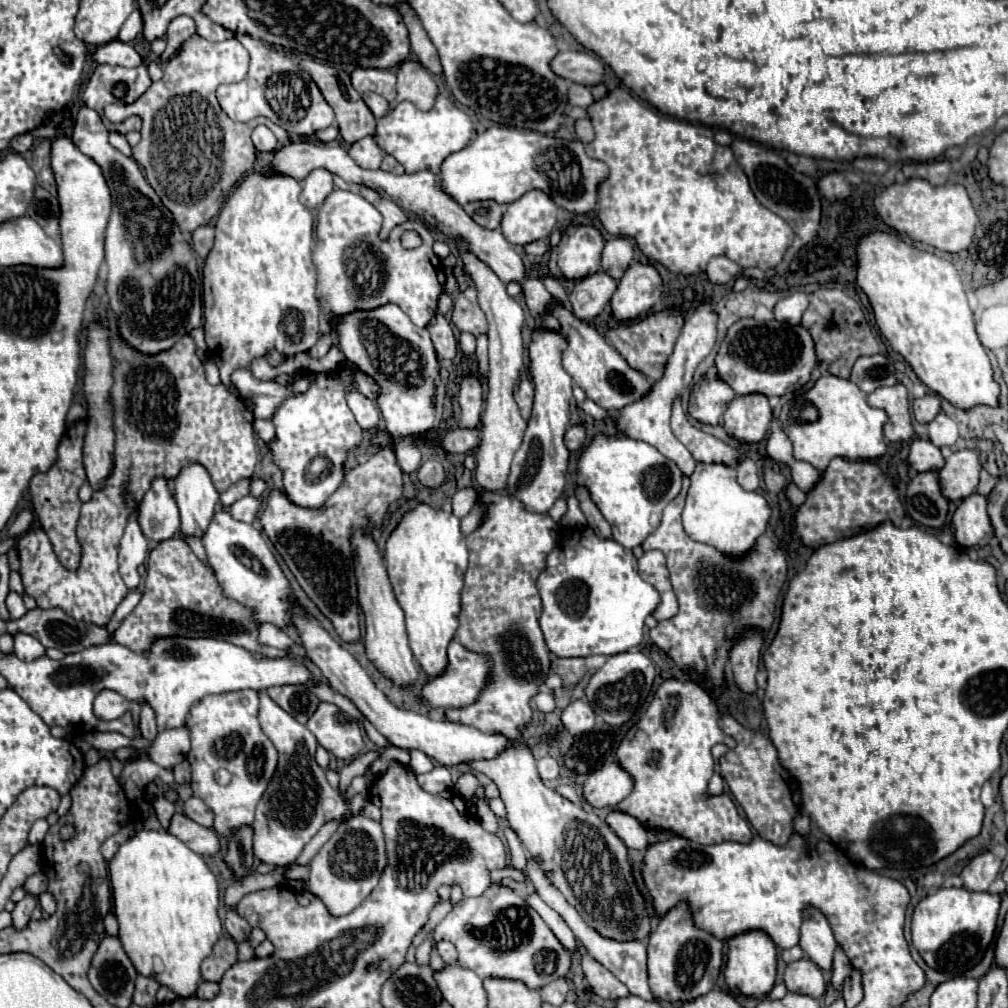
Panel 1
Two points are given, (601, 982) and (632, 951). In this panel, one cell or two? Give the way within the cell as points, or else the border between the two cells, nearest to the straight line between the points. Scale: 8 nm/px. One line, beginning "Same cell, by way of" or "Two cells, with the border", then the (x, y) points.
Two cells, with the border (575, 939), (580, 939), (589, 955), (592, 955), (593, 959), (598, 960), (622, 984), (628, 987), (630, 995)

